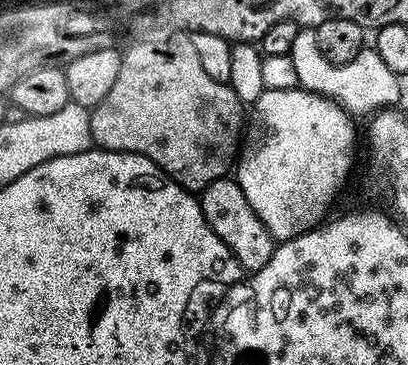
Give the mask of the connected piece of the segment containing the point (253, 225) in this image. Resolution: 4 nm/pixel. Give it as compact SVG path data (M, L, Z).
M234 177L213 180L213 184L201 191L199 206L209 228L213 228L213 232L217 232L219 239L231 249L244 271L254 272L269 264L269 256L273 256L277 239L269 232L269 228L265 228L265 224L261 224L257 212L253 212L249 200L245 200L245 192L241 192Z

